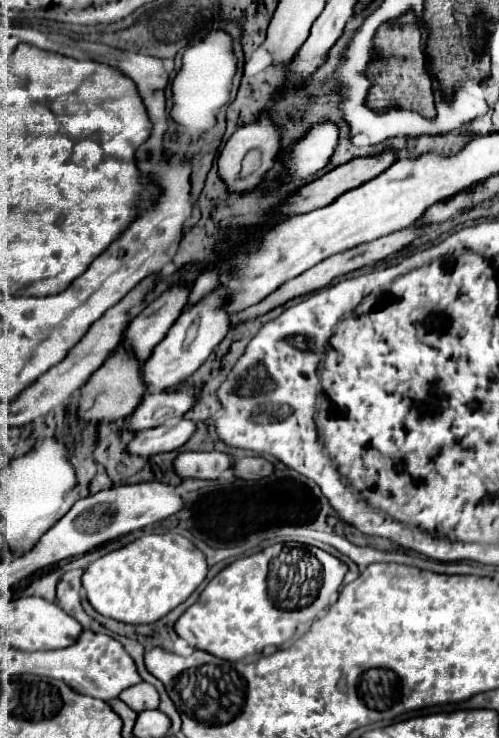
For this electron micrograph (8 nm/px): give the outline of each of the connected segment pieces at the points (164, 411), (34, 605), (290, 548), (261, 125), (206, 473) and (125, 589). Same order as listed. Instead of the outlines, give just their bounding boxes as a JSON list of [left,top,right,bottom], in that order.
[[121,390,191,436],[7,598,83,650],[171,542,347,662],[219,114,281,194],[173,452,231,480],[81,534,205,624]]

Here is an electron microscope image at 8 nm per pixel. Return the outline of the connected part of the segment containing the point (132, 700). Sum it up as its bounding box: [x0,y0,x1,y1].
[119,682,159,712]

